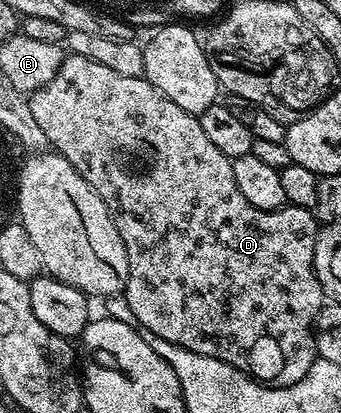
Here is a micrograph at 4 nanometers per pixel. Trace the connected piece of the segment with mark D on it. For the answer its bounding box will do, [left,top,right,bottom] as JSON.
[29,55,325,389]

